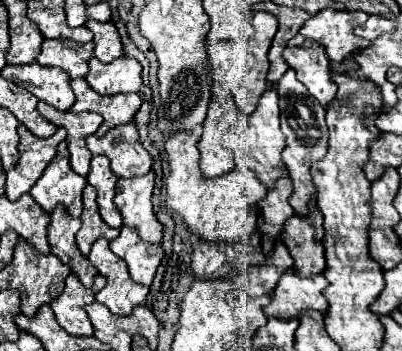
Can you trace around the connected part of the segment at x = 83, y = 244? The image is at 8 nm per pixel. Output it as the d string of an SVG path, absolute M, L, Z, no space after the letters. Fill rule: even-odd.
M86 184L84 188L84 210L80 214L80 220L82 220L82 228L76 232L76 244L80 248L82 254L88 254L92 244L98 240L98 238L108 238L108 240L114 240L118 236L118 230L116 228L110 228L102 218L100 218L100 212L98 212L98 204L96 204L96 192L90 184Z

